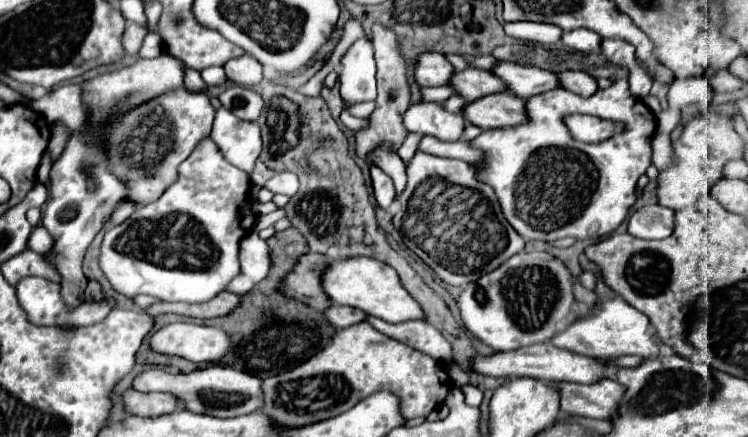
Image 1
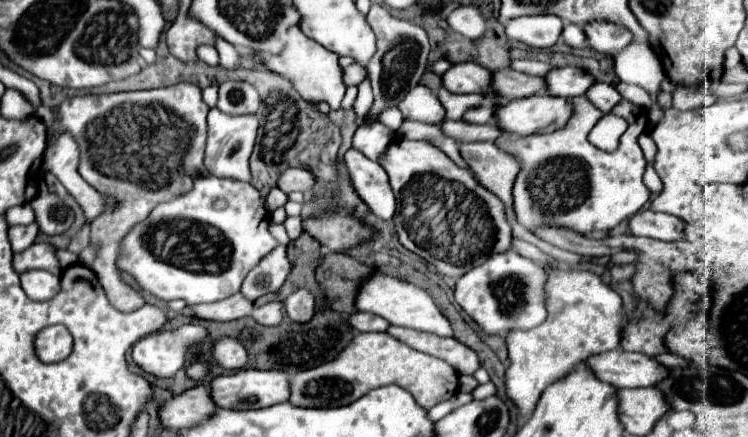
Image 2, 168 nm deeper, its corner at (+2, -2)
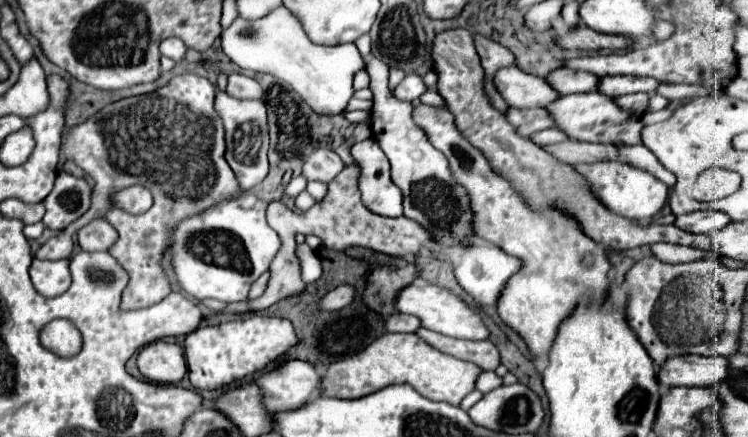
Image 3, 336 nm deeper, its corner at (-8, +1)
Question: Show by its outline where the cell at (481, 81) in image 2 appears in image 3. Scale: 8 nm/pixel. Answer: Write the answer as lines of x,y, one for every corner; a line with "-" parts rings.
518,67
498,69
494,75
494,87
510,107
544,107
558,99
558,93
542,79
524,73

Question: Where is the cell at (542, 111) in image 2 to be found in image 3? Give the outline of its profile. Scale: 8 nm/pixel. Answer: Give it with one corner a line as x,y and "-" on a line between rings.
594,91
594,93
580,93
580,95
564,95
554,101
554,105
546,105
546,111
554,119
556,127
564,131
570,139
576,141
590,141
590,143
624,143
624,145
640,145
642,137
642,121
630,117
628,111
620,109
614,99

